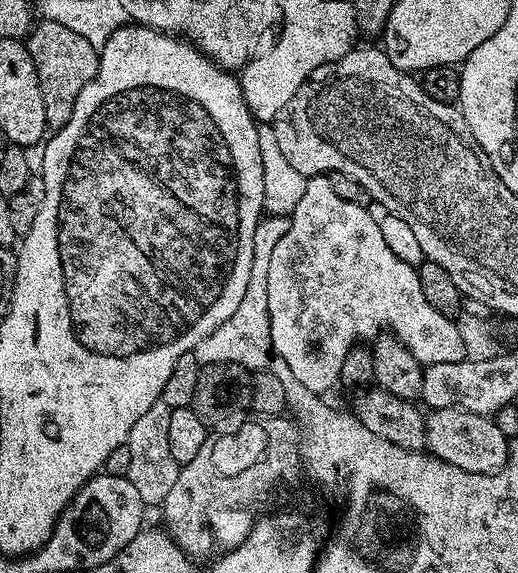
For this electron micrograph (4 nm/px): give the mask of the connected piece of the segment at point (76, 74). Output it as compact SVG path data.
M44 19L37 22L26 36L26 46L30 57L34 61L34 69L38 69L38 85L42 89L42 105L46 108L46 121L53 132L58 132L70 121L70 113L74 109L74 101L78 101L78 93L90 85L90 81L95 79L100 64L100 51L86 37L81 37L71 29L66 29L66 25L58 25L58 21Z

